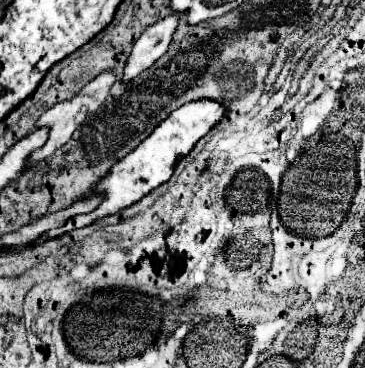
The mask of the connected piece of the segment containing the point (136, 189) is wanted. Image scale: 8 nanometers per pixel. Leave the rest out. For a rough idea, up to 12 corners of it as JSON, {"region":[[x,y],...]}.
{"region":[[212,98],[180,106],[96,186],[96,210],[62,236],[116,214],[168,182],[176,164],[226,116]]}

